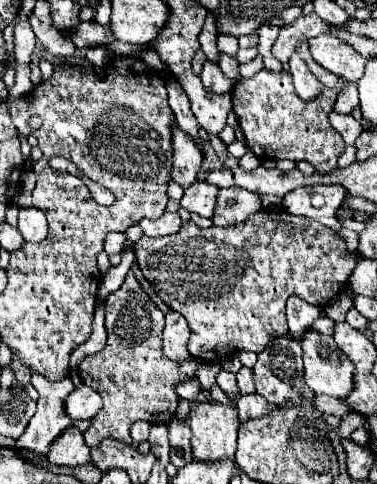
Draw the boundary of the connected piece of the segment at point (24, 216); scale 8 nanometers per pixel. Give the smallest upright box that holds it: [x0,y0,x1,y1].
[19,209,47,243]

